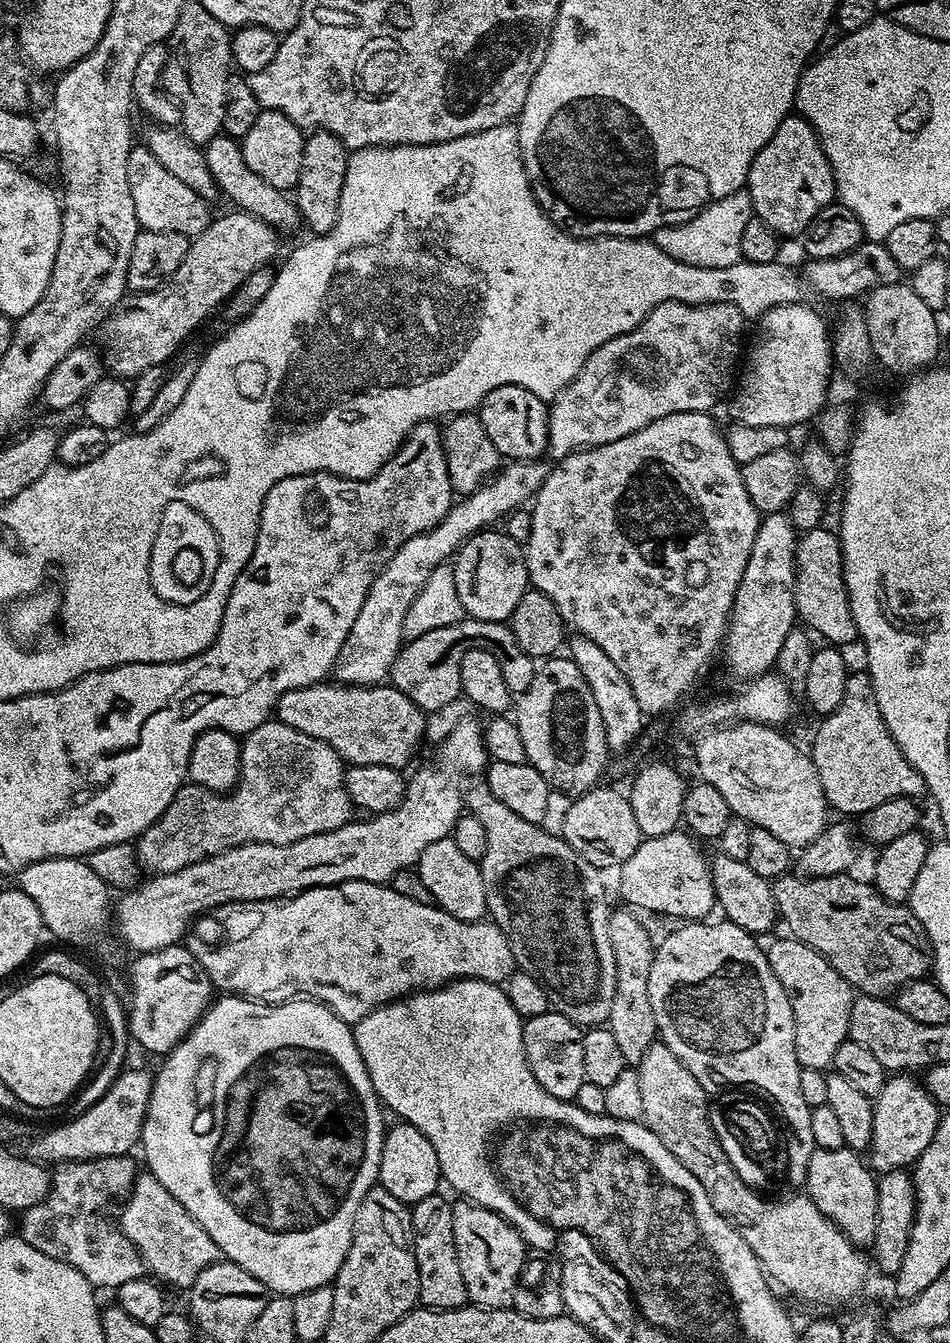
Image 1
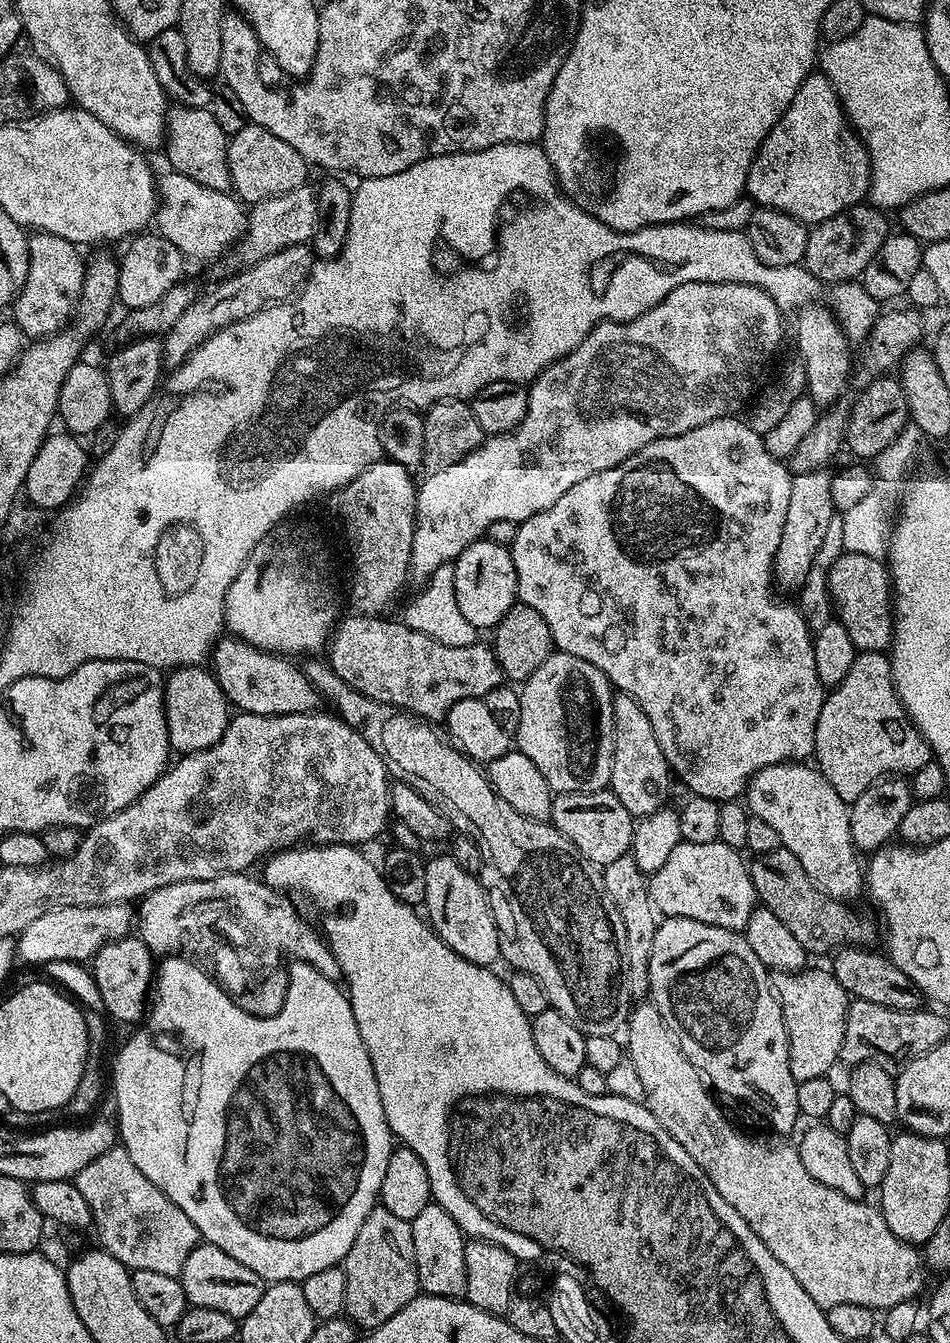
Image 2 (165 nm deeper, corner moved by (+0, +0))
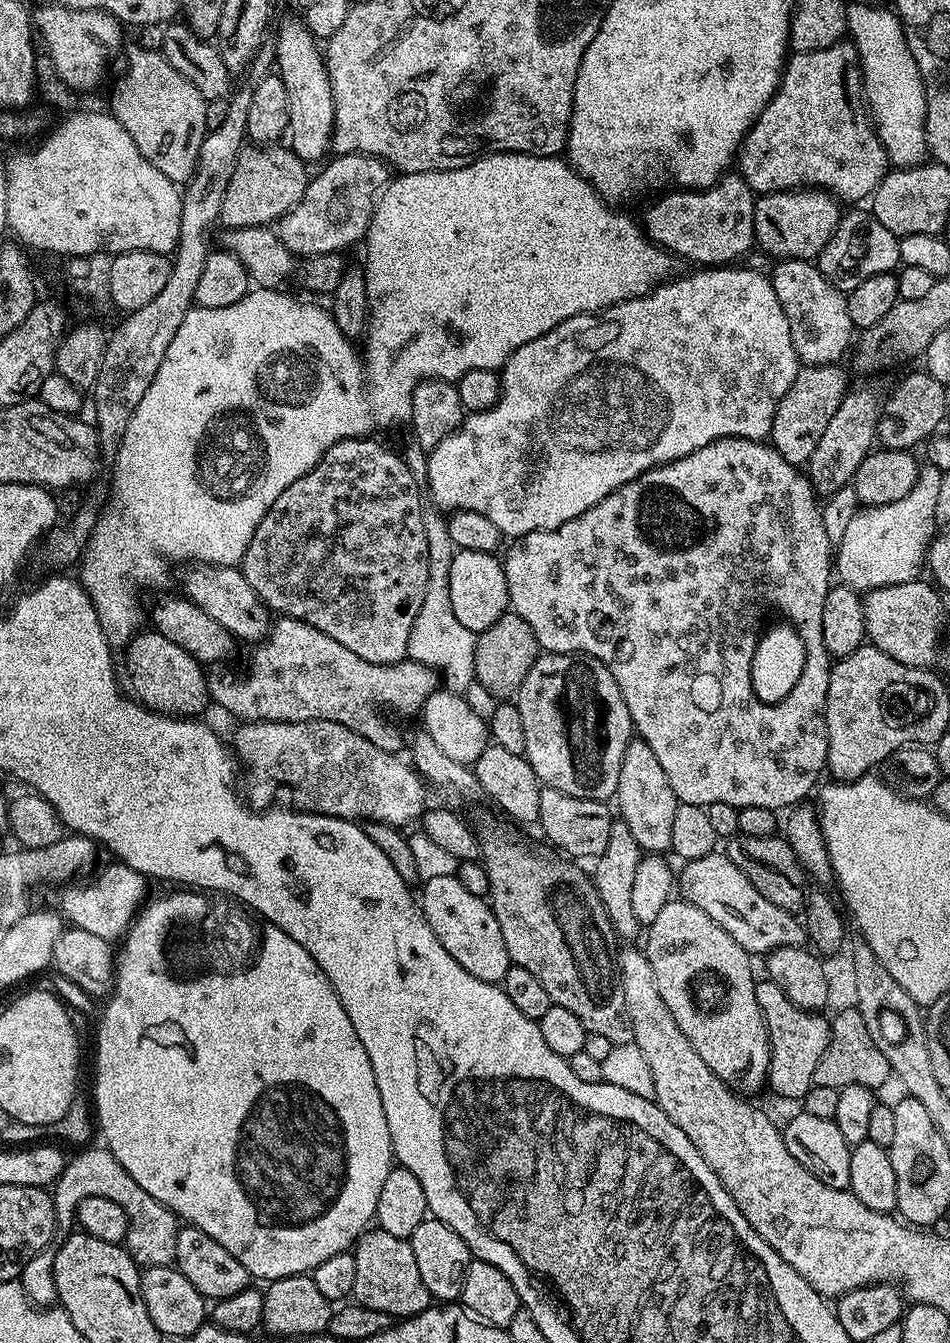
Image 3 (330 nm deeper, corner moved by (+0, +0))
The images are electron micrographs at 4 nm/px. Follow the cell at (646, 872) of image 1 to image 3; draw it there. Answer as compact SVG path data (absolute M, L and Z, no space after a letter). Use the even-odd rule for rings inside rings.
M717 850L702 858L694 858L687 861L683 867L684 869L681 872L679 869L678 872L679 895L698 906L702 914L710 914L710 918L714 918L714 922L718 922L718 926L722 926L722 930L726 930L726 934L730 934L730 938L734 938L734 942L738 942L738 946L742 946L750 954L767 954L784 944L800 946L805 943L803 923L793 913L782 910L782 906L774 906L774 902L762 898L762 894L758 894L758 890L750 886L750 878L746 878L746 874L742 874L742 870L738 870L738 866L734 866L734 862L730 862L730 858L723 851Z

